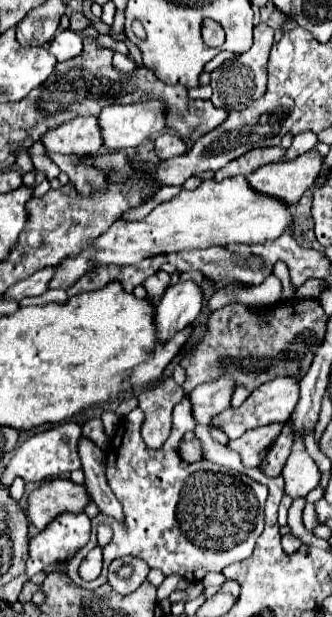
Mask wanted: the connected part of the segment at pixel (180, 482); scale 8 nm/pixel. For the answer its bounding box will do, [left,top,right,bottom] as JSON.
[65,396,267,590]

